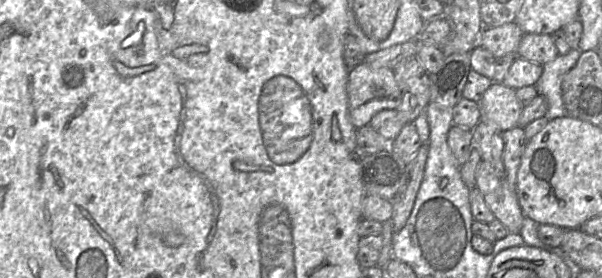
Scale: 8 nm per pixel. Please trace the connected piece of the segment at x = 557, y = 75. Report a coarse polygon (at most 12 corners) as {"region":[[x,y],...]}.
{"region":[[571,49],[543,65],[534,85],[548,102],[550,121],[568,116],[562,80],[582,51]]}

